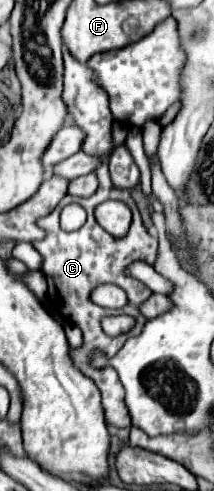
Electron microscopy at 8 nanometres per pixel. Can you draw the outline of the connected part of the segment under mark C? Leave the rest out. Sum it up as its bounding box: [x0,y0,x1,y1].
[34,161,158,427]

